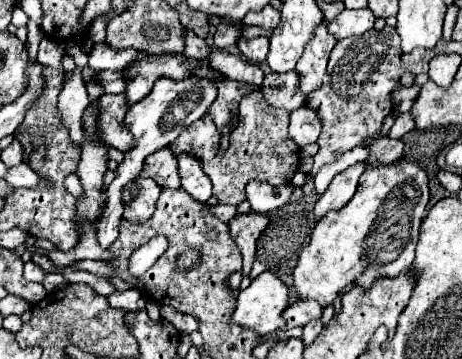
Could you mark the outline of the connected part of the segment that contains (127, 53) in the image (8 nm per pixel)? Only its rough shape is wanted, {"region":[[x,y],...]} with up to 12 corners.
{"region":[[104,43],[92,47],[88,65],[120,71],[138,51],[118,51]]}

